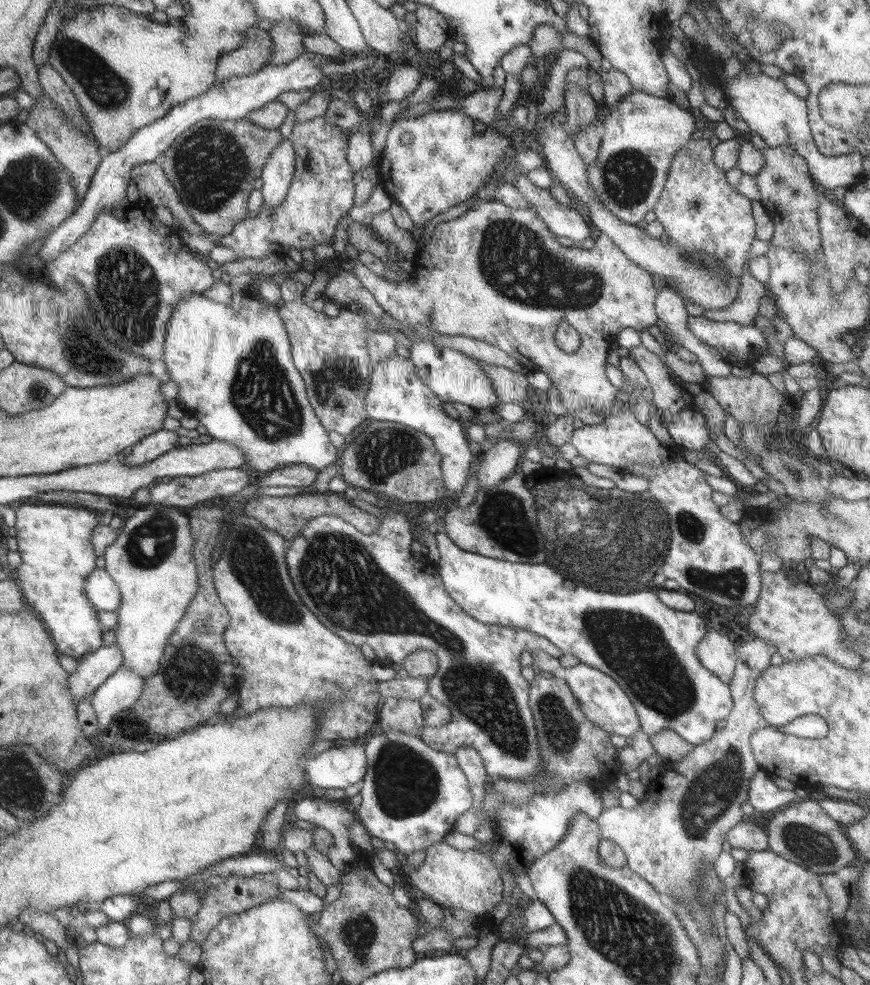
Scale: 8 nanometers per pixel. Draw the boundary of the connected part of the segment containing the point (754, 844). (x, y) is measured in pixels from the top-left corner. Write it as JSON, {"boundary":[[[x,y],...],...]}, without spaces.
{"boundary":[[[742,821],[733,826],[725,836],[727,848],[768,851],[769,842],[766,827],[754,822]]]}

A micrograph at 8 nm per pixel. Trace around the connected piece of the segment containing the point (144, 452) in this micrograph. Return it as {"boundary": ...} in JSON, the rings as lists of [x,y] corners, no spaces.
{"boundary":[[[159,430],[158,433],[144,437],[138,445],[132,446],[131,453],[121,463],[128,466],[142,466],[178,447],[178,439],[179,434],[176,431]]]}

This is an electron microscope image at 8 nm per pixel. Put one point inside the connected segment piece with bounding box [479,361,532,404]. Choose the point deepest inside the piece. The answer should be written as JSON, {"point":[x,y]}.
{"point":[509,386]}

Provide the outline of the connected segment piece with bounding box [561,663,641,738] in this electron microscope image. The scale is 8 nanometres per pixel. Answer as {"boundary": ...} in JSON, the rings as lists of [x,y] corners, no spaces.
{"boundary":[[[584,663],[563,669],[561,676],[577,698],[582,712],[588,720],[611,735],[631,737],[641,729],[640,715],[636,712],[626,692],[608,675],[600,670],[592,669]]]}

